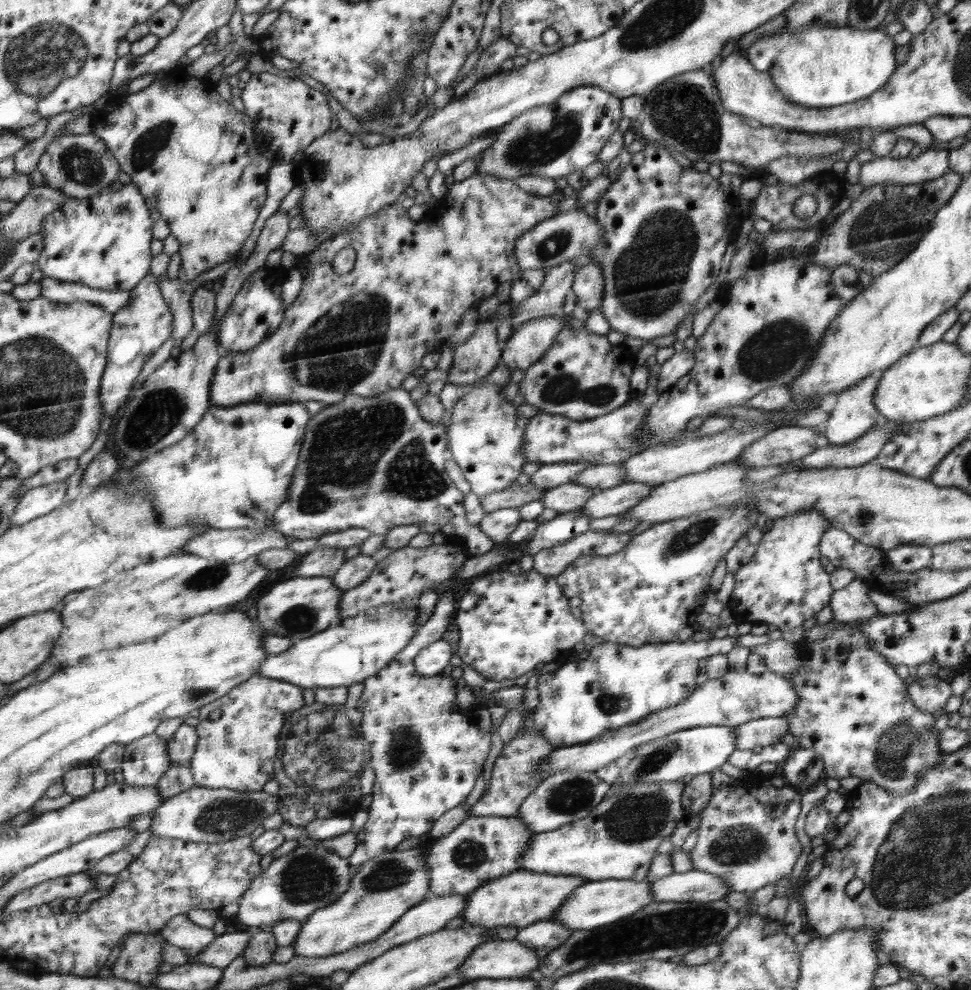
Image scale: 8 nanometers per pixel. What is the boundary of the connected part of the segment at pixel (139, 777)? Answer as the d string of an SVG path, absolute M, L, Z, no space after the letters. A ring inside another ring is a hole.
M155 732L125 745L121 764L124 783L155 786L171 766L167 740Z

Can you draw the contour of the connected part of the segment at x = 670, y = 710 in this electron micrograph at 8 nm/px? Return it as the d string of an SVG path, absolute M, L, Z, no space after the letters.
M729 670L716 679L707 679L697 686L693 694L680 704L669 706L660 712L648 715L636 724L604 732L602 736L572 747L559 747L552 751L550 762L539 768L545 776L551 777L559 772L595 772L603 766L614 762L645 742L695 726L722 725L738 726L751 720L761 718L782 717L795 707L799 696L793 684L785 675L772 671L752 674L747 670Z

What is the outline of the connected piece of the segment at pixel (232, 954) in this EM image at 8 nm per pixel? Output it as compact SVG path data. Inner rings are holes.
M234 931L223 933L216 937L216 940L208 946L204 952L200 952L196 958L188 962L211 964L216 968L226 968L238 956L243 956L253 931Z

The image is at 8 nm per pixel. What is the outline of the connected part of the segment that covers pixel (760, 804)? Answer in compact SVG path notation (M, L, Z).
M716 770L710 773L710 778L713 793L708 806L698 814L698 842L689 855L694 869L716 875L734 892L756 891L788 878L803 851L795 830L801 812L801 794L787 783L782 788L772 785L770 776L765 775L754 774L750 778L735 781L721 770Z

